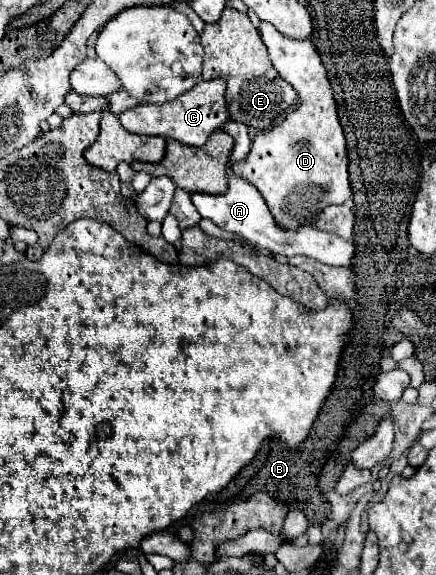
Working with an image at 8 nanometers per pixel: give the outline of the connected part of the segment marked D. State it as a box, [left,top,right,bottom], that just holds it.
[233,25,351,229]

